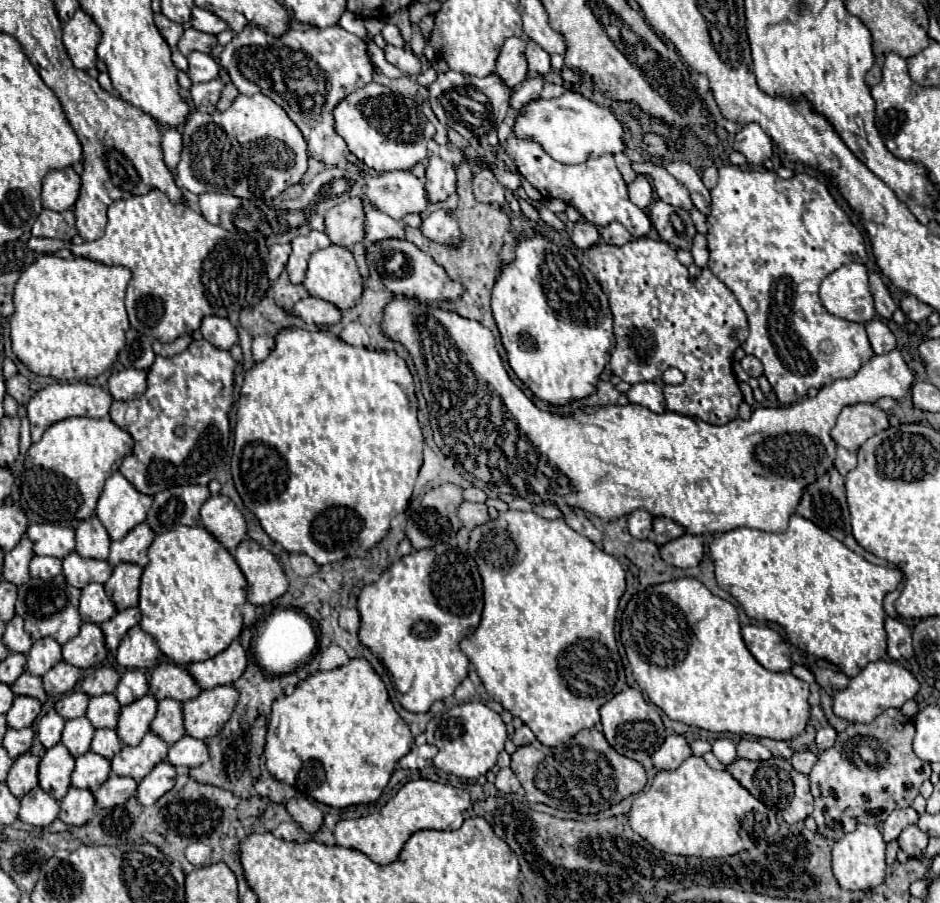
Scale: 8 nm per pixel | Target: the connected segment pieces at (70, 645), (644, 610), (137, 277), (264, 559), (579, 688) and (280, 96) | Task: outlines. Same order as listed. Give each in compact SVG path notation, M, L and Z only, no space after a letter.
M85 621L77 637L63 645L63 659L79 669L101 665L107 657L105 635L97 623Z
M685 577L647 587L633 595L621 617L621 641L639 687L673 721L715 733L737 733L791 741L805 731L811 715L809 685L791 671L773 673L761 667L741 639L737 609L715 597L701 581Z
M151 189L147 195L135 195L129 199L113 201L107 211L107 219L109 221L105 227L105 235L99 237L97 241L73 245L73 243L63 243L61 239L31 237L27 247L35 253L55 253L57 249L67 247L71 249L73 255L79 257L101 261L105 265L129 267L133 277L127 287L125 307L131 327L137 329L141 335L159 339L161 343L171 343L185 333L197 331L203 317L207 315L227 317L231 311L239 311L243 307L245 289L247 289L247 259L245 259L245 247L235 233L207 223L187 203L183 201L173 203L165 193L157 189Z
M243 539L235 551L235 561L247 579L247 601L267 605L287 591L287 577L277 557L253 539Z
M517 509L499 513L499 517L495 521L487 521L485 525L475 527L471 531L471 539L469 539L469 553L473 555L473 559L477 559L477 565L479 565L479 571L483 577L485 609L483 609L479 627L461 641L461 651L469 657L469 661L477 669L477 675L479 675L481 683L485 685L489 697L499 701L513 717L519 717L535 733L535 737L547 747L557 747L557 745L569 743L577 731L595 727L599 723L599 707L603 703L607 703L615 693L621 693L627 689L625 669L623 669L617 641L615 641L615 615L617 615L619 599L625 591L625 571L619 565L619 561L613 559L613 555L599 549L597 545L593 545L587 537L573 531L563 519L549 521L549 519L535 515L533 511L517 511Z
M339 25L289 31L283 37L271 37L257 27L245 27L245 31L237 33L223 49L219 63L239 93L263 93L285 109L291 121L301 129L311 157L341 169L357 169L345 161L347 147L333 131L331 111L345 95L373 81L373 65L367 55L367 45L361 39Z

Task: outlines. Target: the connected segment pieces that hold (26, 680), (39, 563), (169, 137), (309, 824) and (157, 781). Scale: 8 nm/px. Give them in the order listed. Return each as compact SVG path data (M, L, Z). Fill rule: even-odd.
M23 673L13 685L11 685L15 695L33 695L37 699L41 699L41 703L47 701L47 693L43 689L43 679L31 673Z
M35 555L29 571L31 571L31 577L51 579L53 575L61 573L61 559L57 559L57 557L37 557Z
M167 129L161 135L161 151L163 151L163 161L167 167L175 167L179 163L181 155L181 133L177 129Z
M293 797L287 801L287 813L295 823L301 825L303 831L315 833L323 823L323 813L315 807L315 803L307 797Z
M167 761L157 763L151 769L151 773L141 779L141 783L137 787L139 803L153 805L161 795L165 795L165 791L169 791L173 787L175 779L177 779L177 771L171 763L167 763Z

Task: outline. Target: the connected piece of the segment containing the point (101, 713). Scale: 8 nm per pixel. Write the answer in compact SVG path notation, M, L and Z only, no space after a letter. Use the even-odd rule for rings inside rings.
M105 693L105 695L89 699L87 719L91 721L91 725L95 729L99 729L99 727L115 729L117 721L119 721L119 711L121 711L121 705L119 705L117 697L113 693Z

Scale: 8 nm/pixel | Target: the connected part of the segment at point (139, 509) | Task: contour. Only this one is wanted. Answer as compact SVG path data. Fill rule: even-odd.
M115 471L105 481L95 513L111 539L123 539L135 525L145 521L151 503L151 495L137 491L119 471Z

